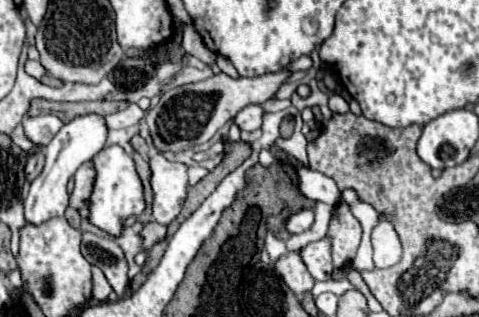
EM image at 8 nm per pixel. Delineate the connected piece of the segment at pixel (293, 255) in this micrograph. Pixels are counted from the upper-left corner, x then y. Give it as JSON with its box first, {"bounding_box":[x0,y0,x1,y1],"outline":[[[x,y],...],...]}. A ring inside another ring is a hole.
{"bounding_box":[276,250,314,294],"outline":[[[300,250],[286,252],[282,258],[276,260],[276,270],[282,276],[282,280],[296,292],[302,294],[306,290],[312,290],[314,280],[308,268],[304,268],[304,262],[300,260]]]}

